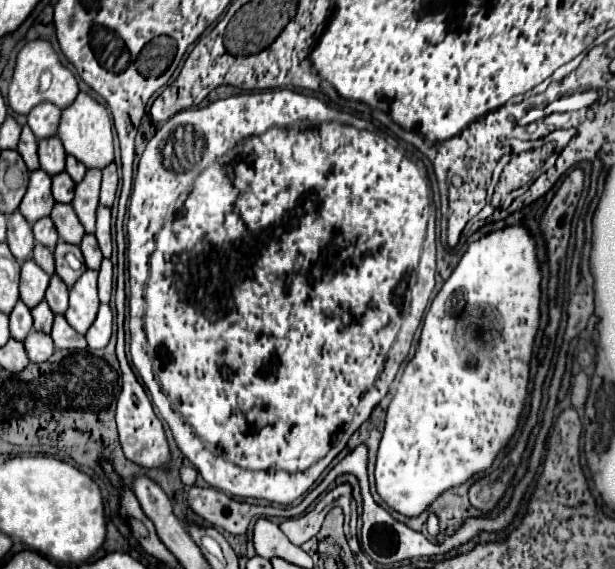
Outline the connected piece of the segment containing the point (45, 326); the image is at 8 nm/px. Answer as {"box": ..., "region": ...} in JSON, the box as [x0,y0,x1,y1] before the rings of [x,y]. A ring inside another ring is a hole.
{"box":[32,300,54,332],"region":[[[42,300],[42,304],[36,304],[32,308],[32,318],[34,318],[34,330],[40,330],[40,332],[50,332],[52,328],[52,318],[54,318],[54,312],[50,312],[48,304]]]}

